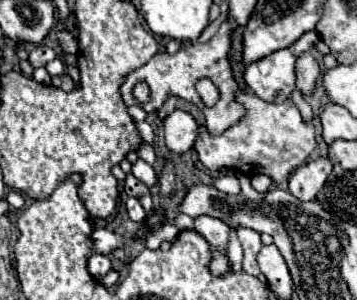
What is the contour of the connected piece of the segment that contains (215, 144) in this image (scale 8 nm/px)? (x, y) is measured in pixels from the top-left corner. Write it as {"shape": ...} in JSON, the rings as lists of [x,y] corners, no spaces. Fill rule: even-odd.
{"shape":[[[237,90],[235,100],[245,108],[245,116],[235,126],[227,128],[219,136],[211,136],[205,126],[199,126],[199,136],[193,148],[197,150],[201,164],[209,170],[231,168],[247,176],[257,172],[267,174],[275,184],[287,180],[295,168],[307,162],[317,146],[313,124],[303,120],[293,100],[269,104],[247,90]]]}

